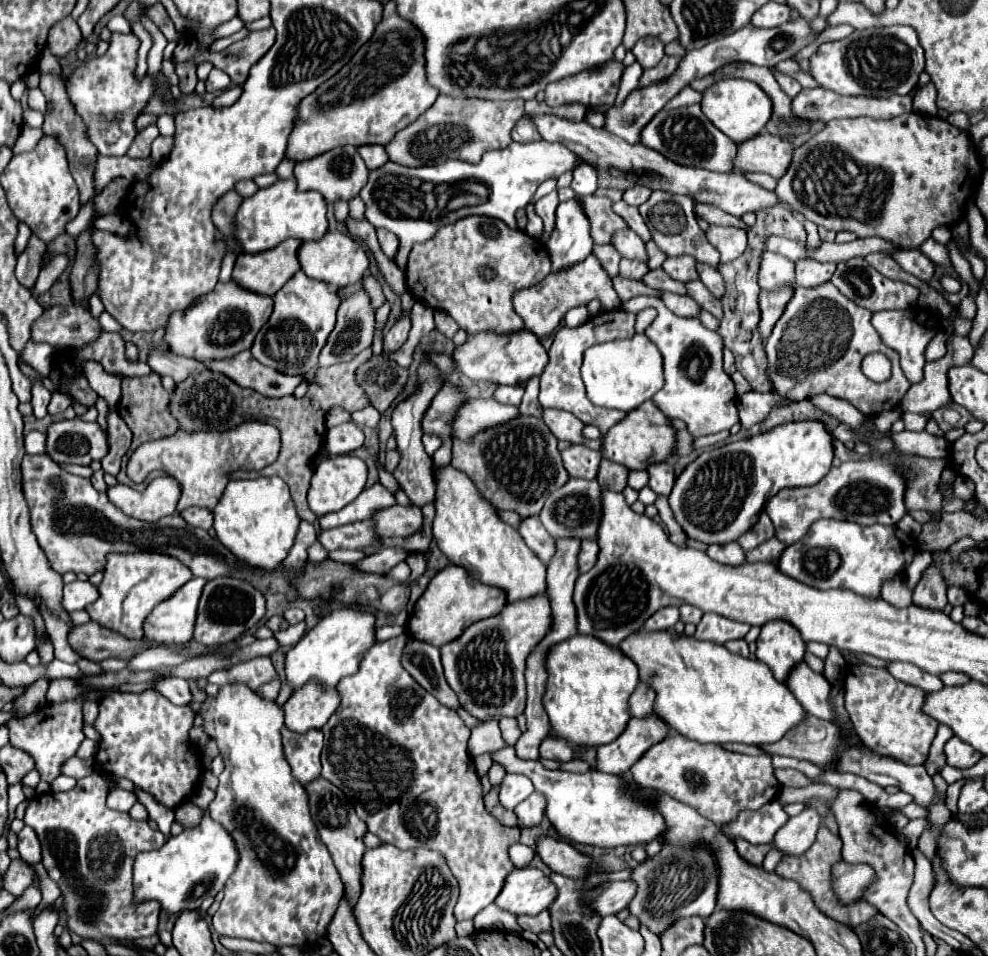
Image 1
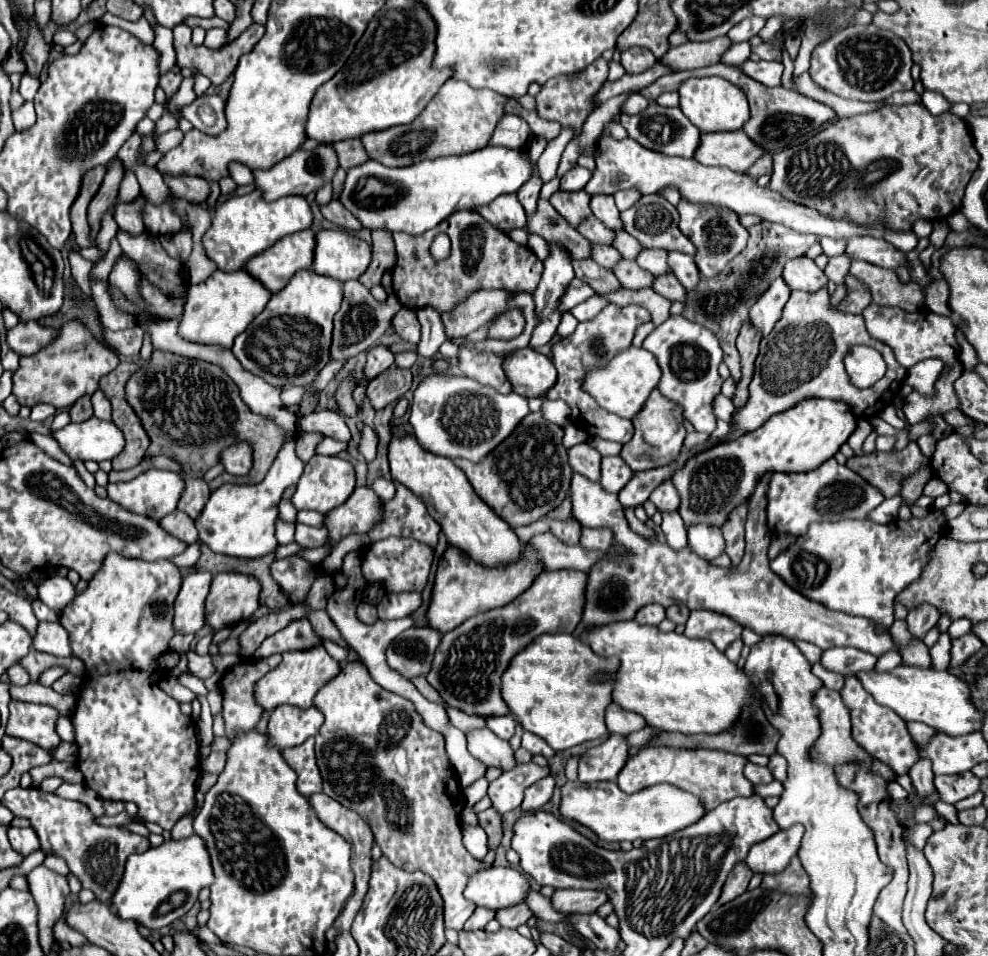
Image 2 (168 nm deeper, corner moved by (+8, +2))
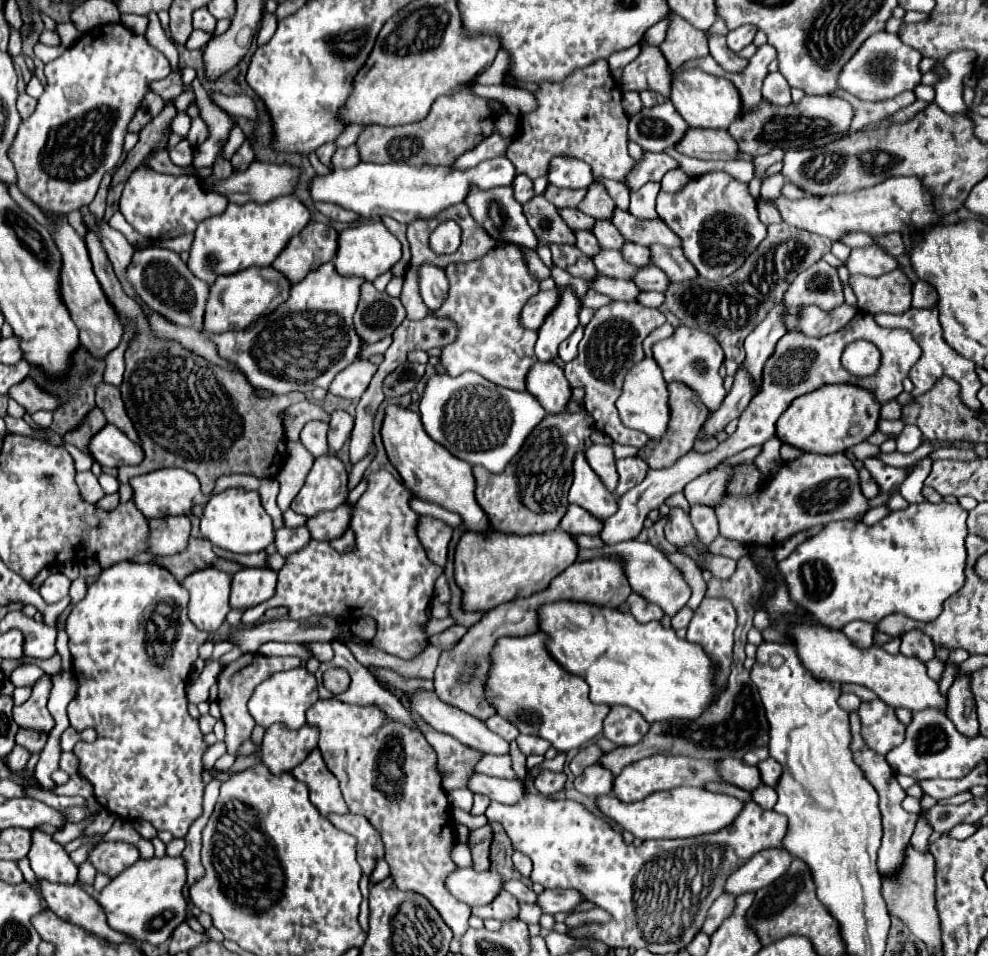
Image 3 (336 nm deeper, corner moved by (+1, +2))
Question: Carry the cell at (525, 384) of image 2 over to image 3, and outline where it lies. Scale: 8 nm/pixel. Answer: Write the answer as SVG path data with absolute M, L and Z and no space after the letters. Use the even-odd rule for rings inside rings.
M536 361L526 377L526 389L536 395L546 413L560 413L570 399L570 385L554 361Z

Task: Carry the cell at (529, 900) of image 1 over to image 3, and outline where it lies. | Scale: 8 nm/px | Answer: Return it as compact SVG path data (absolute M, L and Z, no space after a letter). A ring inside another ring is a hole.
M472 867L458 869L446 879L448 891L470 907L492 903L504 889L504 879L496 871L474 871Z

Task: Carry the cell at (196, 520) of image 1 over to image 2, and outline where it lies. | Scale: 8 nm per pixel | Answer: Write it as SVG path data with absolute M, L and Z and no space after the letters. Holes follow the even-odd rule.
M179 509L165 515L159 523L161 523L161 527L165 531L169 531L169 535L181 539L187 545L193 545L197 541L197 529L195 529L193 519L189 515L185 515L185 513L181 513Z

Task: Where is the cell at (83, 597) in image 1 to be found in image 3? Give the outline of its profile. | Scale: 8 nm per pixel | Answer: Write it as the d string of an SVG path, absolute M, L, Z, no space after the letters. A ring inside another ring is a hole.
M54 573L40 585L40 595L48 605L52 605L64 599L68 595L68 589L70 589L70 579L62 573Z

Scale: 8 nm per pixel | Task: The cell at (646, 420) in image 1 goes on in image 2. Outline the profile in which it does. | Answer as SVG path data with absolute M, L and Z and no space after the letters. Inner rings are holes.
M659 389L651 391L651 395L649 395L647 403L643 405L641 413L633 419L635 435L633 435L633 439L629 443L623 445L623 451L621 451L623 461L633 471L645 471L645 469L655 469L655 467L669 465L681 453L681 445L683 445L683 439L685 439L685 427L681 427L681 423L673 415L675 407L677 405L669 403L669 399L665 399L659 393Z

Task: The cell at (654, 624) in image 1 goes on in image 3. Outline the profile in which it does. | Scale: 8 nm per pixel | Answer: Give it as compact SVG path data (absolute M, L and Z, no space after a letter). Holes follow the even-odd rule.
M632 593L628 597L628 605L630 605L630 613L640 621L640 623L648 623L648 621L660 621L664 617L664 611L652 603L648 603L646 599L642 599L640 595Z

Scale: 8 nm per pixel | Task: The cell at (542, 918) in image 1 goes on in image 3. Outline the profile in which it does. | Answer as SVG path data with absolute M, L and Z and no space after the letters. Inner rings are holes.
M502 891L496 897L496 901L492 901L488 907L476 907L476 909L472 909L472 915L478 915L482 919L498 919L498 921L518 919L518 913L520 913L520 903L508 891Z

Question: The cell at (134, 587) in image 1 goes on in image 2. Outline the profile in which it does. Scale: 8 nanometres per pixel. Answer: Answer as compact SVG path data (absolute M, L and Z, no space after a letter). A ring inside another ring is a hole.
M109 553L87 589L61 613L61 625L69 633L73 657L81 659L85 665L75 711L71 715L79 757L77 767L83 773L83 781L101 799L135 803L141 819L157 823L167 831L197 807L195 783L201 771L195 723L191 717L185 717L179 703L159 687L163 675L159 671L159 657L169 651L169 641L175 635L173 603L179 587L181 573L167 559L149 563ZM145 675L153 675L153 681L143 681Z

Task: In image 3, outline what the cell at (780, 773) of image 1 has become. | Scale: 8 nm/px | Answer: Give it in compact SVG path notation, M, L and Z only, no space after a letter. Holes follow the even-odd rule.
M722 759L718 763L718 769L720 769L722 779L726 779L728 783L732 783L736 787L754 791L758 785L762 785L758 767L752 767L752 765L744 763L742 759Z

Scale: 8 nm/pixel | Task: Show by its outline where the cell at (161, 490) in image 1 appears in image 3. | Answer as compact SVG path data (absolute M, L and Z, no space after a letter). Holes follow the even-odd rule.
M168 467L168 469L152 471L148 475L132 477L130 485L134 489L136 507L144 513L146 519L158 519L158 517L166 517L166 515L184 515L190 511L192 505L206 503L206 497L200 491L200 483L198 483L196 475L192 475L184 469L178 469L178 467Z

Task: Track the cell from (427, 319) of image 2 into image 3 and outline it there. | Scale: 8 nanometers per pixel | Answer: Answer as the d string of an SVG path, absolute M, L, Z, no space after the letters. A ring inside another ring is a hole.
M436 265L420 267L420 295L432 313L442 307L448 295L448 279L440 267Z

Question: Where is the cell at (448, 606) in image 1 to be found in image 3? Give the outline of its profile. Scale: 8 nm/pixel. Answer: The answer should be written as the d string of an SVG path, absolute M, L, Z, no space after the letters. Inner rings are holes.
M560 529L524 537L500 531L492 531L486 537L470 531L464 533L454 555L454 581L462 591L462 609L490 611L502 603L544 591L558 573L576 561L576 551L578 545Z

